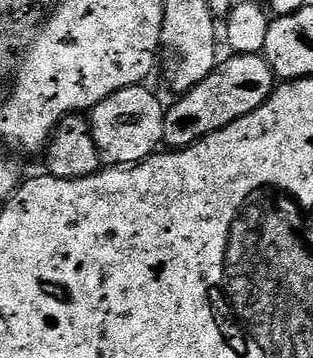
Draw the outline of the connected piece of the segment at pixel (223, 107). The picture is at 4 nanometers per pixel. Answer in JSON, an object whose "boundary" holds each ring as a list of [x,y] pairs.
{"boundary":[[[254,54],[230,55],[219,60],[208,79],[200,79],[196,87],[181,94],[174,106],[169,106],[164,115],[164,135],[162,145],[167,150],[186,149],[201,137],[212,135],[228,123],[256,111],[269,98],[276,88],[276,78],[265,57]]]}

